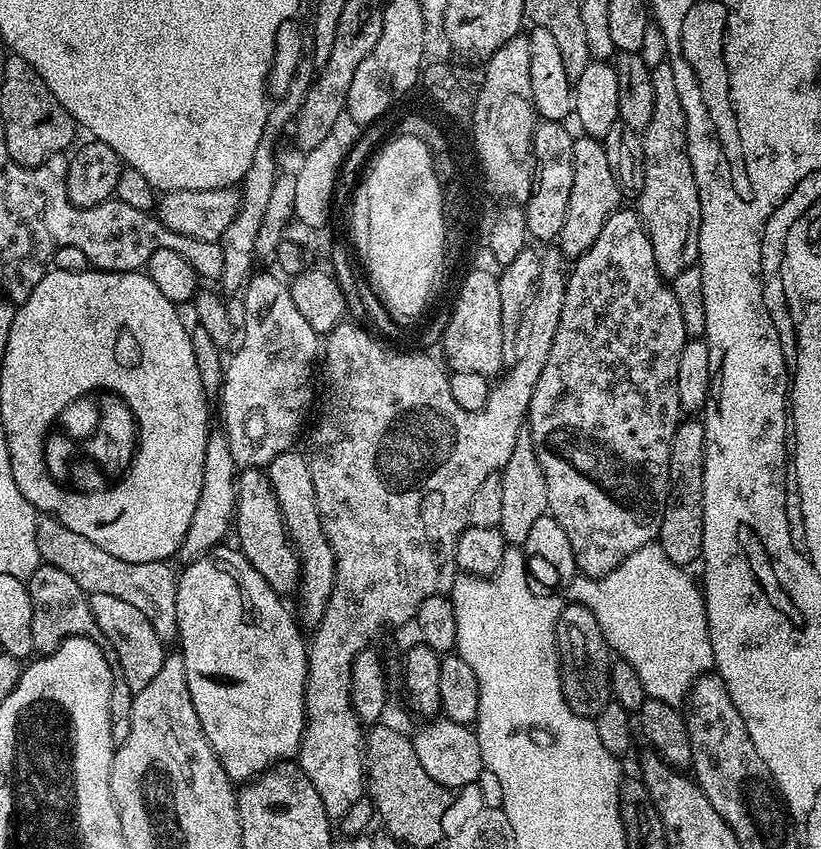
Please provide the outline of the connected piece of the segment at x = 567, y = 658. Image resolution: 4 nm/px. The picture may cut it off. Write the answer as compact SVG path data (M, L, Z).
M569 602L564 609L561 607L556 613L556 651L560 653L562 694L570 706L570 710L574 710L574 714L595 718L610 701L610 670L613 661L611 659L607 660L600 652L592 652L592 644L598 644L598 646L604 644L600 620L594 618L594 614L590 614L590 610L585 604Z

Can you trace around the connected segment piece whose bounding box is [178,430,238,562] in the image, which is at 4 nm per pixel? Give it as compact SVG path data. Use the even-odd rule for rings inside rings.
M222 430L208 433L206 442L206 462L202 462L202 491L198 493L198 506L194 506L194 518L190 518L190 530L186 530L184 545L178 553L181 561L196 560L205 556L213 548L225 543L224 535L229 535L236 515L236 477L238 466L234 454L230 454L228 435Z

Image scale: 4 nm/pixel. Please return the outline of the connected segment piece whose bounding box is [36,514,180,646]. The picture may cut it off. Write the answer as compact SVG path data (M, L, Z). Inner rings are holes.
M40 514L36 518L36 537L38 538L38 554L43 563L58 566L58 570L70 574L78 586L86 593L114 594L114 598L123 598L142 610L146 618L150 618L150 626L154 626L154 634L165 646L177 643L180 627L178 626L178 598L176 597L177 573L172 573L172 564L158 562L122 562L122 558L114 558L114 554L106 554L102 546L94 546L90 538L82 538L82 534L74 534L62 522L51 514Z

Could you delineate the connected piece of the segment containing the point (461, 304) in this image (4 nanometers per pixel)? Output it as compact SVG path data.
M485 272L469 276L467 284L456 293L452 315L449 318L452 327L447 327L442 332L445 356L443 359L446 364L448 359L447 367L452 372L469 372L492 378L505 367L501 310L498 276L488 276Z

